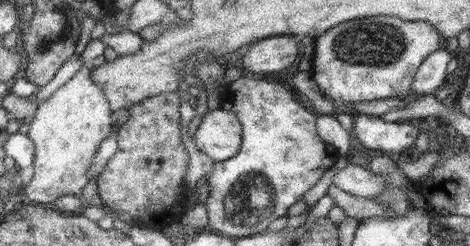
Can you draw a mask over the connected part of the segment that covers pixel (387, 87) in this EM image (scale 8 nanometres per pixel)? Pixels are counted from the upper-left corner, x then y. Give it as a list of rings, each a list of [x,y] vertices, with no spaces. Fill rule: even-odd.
[[[370,16],[342,22],[314,39],[310,76],[324,97],[336,102],[358,103],[360,101],[401,98],[411,93],[411,83],[418,67],[427,55],[440,47],[440,35],[429,22],[404,21],[392,16]]]

